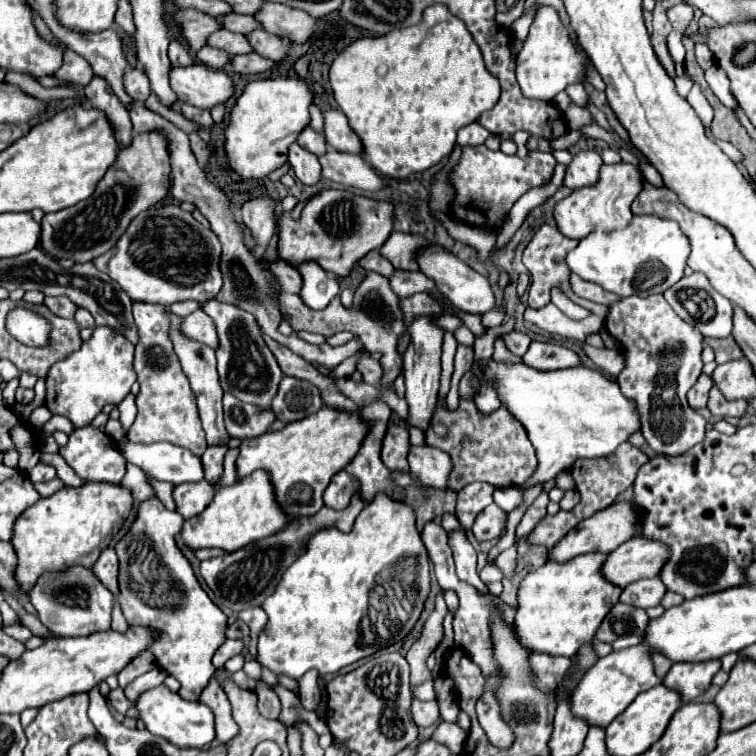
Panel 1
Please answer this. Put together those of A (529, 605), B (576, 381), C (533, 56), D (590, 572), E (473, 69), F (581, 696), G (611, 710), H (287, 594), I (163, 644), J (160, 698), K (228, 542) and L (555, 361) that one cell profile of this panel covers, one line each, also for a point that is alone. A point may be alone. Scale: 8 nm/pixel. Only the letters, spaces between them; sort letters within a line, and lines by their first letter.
A D
B
C
E
F G
H
I
J
K
L

